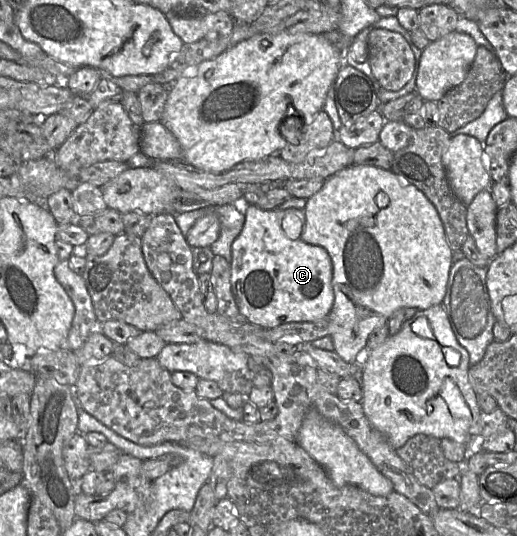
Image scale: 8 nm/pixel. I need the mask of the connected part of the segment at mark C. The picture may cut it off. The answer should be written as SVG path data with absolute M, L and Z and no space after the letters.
M247 205L245 223L231 246L231 288L246 322L274 328L289 322L314 322L327 317L334 303L332 261L321 246L301 239L304 209L263 210Z

